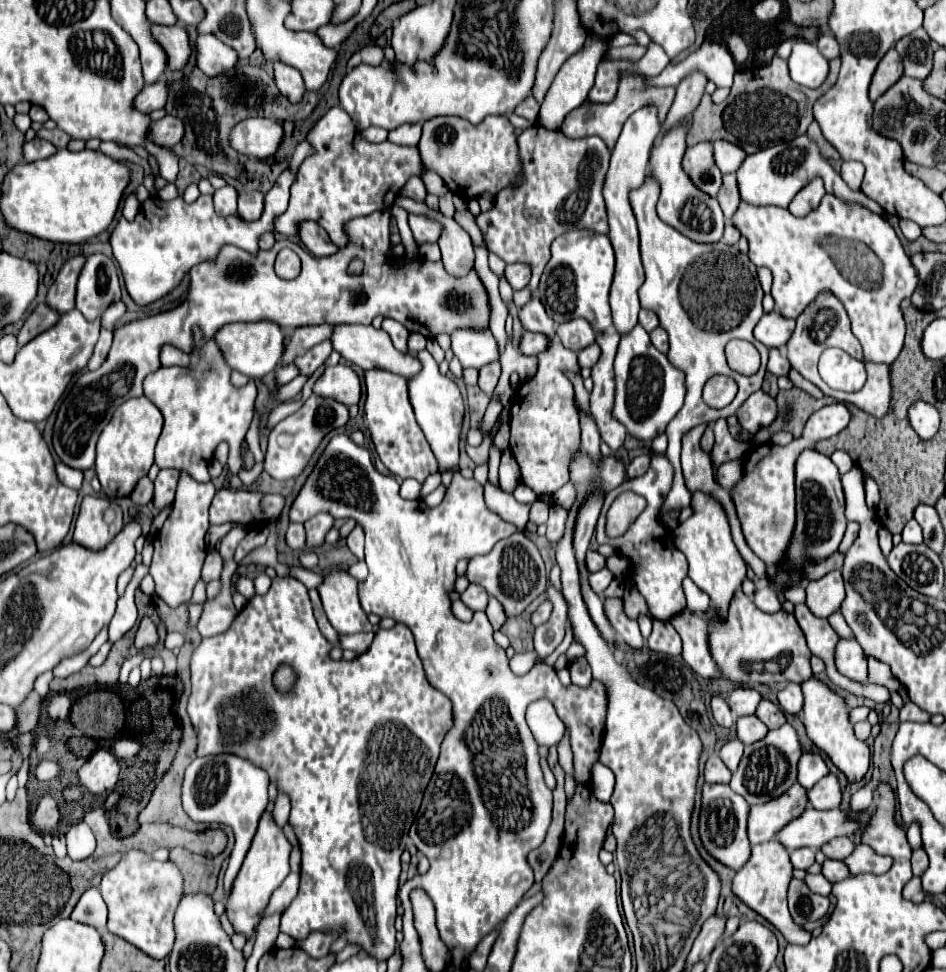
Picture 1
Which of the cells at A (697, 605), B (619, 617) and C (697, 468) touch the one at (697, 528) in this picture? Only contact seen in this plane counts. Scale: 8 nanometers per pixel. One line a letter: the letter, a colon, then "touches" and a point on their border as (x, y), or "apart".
A: touches (702, 590)
B: apart
C: touches (727, 520)

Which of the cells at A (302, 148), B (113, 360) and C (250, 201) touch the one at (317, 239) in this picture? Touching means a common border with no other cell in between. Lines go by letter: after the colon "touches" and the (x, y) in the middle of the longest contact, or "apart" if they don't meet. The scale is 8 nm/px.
A: apart
B: touches (311, 252)
C: apart

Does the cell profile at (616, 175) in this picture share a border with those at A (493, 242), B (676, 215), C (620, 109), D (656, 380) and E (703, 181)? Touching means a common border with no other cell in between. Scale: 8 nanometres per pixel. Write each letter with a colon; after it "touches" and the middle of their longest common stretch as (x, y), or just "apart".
A: touches (603, 196)
B: touches (650, 151)
C: touches (633, 113)
D: touches (630, 329)
E: apart

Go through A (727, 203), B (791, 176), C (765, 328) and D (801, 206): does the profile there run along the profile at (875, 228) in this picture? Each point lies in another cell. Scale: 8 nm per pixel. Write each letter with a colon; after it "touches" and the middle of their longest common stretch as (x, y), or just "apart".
A: touches (736, 211)
B: touches (857, 203)
C: touches (779, 312)
D: touches (809, 212)

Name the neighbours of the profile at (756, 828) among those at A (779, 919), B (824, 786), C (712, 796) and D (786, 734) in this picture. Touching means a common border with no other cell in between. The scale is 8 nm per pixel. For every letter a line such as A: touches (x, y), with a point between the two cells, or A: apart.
A: touches (764, 841)
B: touches (808, 799)
C: touches (747, 826)
D: touches (773, 798)

